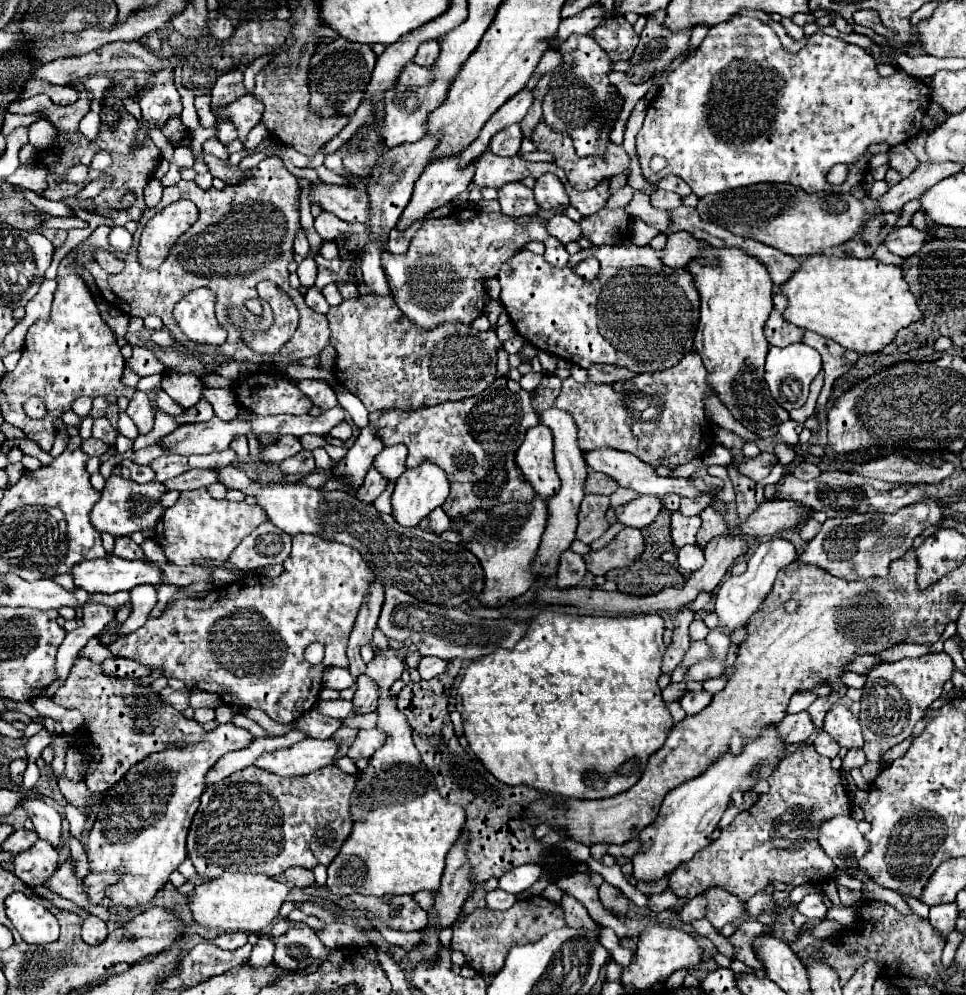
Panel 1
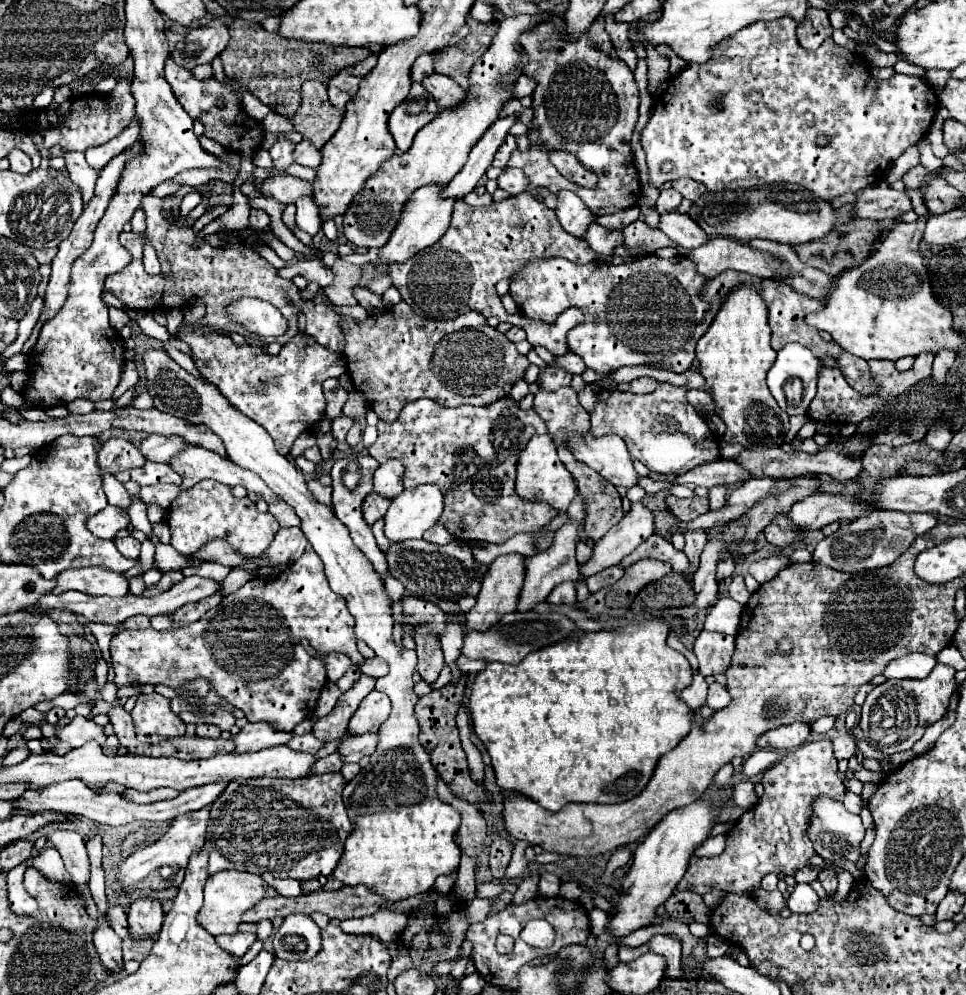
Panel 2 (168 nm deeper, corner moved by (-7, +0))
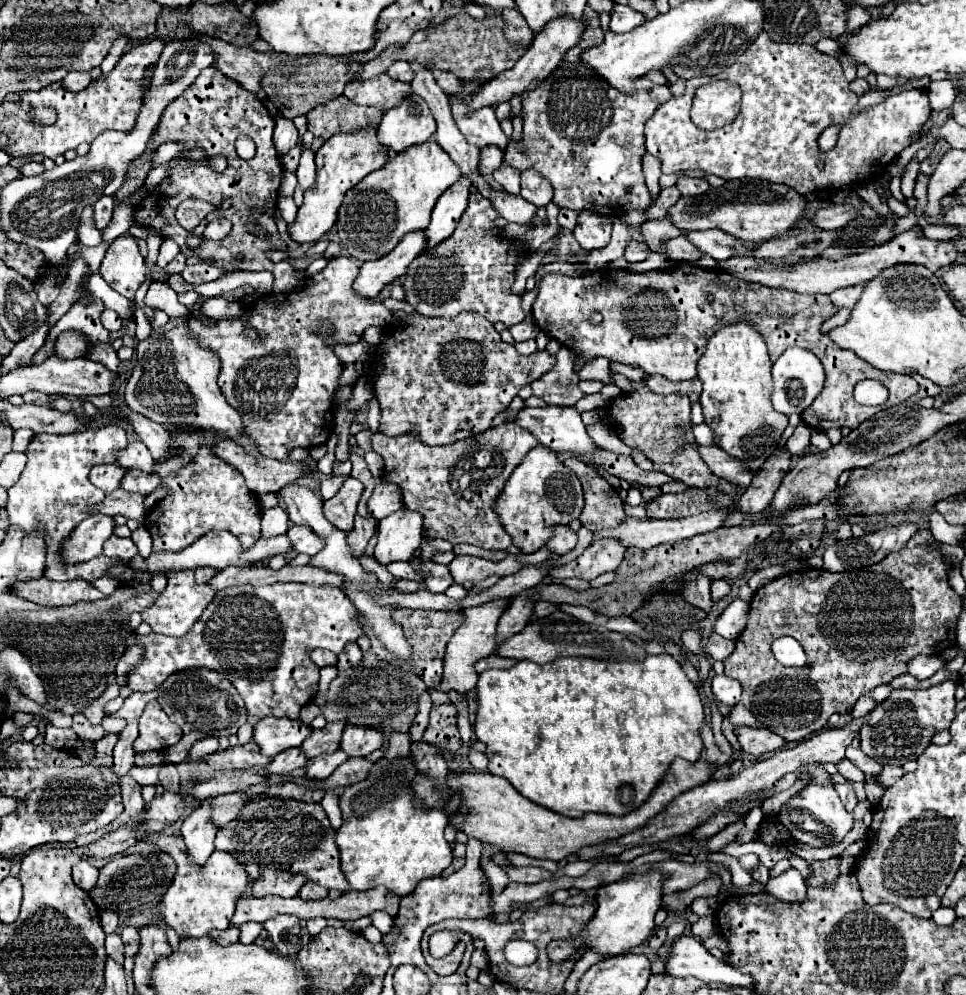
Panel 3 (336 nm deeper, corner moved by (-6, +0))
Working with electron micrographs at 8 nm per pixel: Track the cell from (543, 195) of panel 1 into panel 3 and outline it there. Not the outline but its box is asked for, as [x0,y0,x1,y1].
[574,212,612,252]

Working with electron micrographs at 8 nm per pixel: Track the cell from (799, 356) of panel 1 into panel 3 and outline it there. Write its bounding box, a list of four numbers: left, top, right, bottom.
[772,348,824,416]

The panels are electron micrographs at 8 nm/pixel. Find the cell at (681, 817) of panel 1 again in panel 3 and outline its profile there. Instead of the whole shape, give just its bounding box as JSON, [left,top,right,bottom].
[546,872,662,964]

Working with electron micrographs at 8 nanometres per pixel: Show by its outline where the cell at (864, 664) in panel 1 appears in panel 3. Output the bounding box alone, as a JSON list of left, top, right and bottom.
[908,656,946,680]

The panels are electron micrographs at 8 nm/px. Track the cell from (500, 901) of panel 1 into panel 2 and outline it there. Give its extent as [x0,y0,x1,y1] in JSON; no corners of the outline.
[511,874,539,904]

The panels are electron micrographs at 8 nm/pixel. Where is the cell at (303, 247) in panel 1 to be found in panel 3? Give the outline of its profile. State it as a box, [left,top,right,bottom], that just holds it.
[296,148,316,190]

